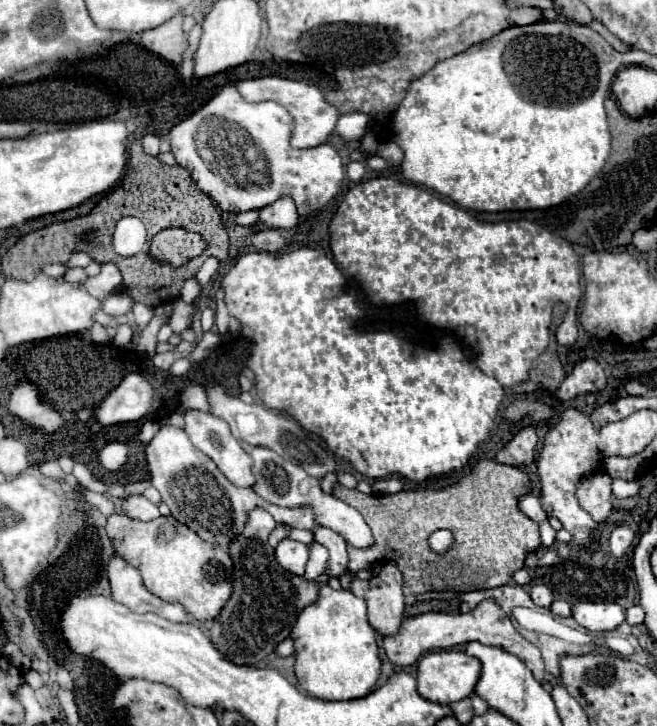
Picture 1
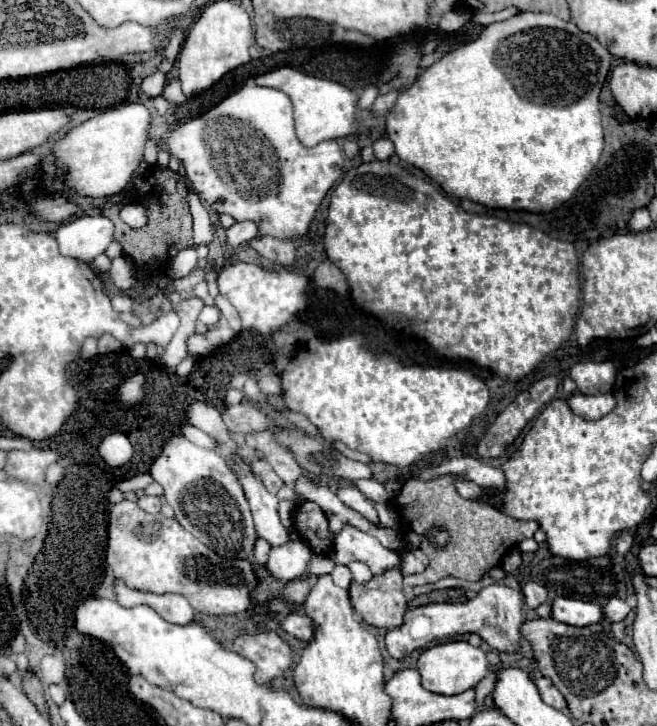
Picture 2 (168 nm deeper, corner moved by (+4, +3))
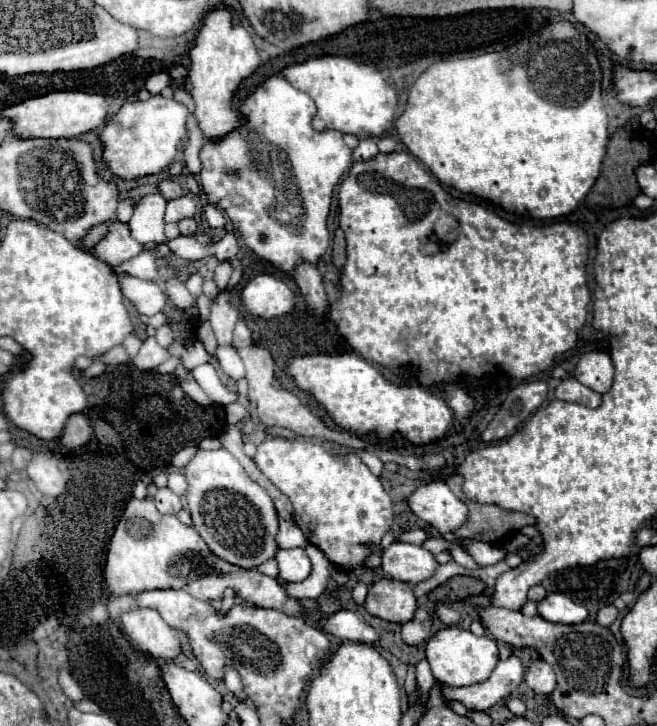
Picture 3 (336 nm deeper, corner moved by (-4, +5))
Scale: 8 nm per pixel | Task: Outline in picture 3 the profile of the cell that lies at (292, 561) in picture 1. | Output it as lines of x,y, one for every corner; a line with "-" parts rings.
281,549
277,553
277,565
279,565
279,575
291,583
303,581
311,573
311,561
305,549

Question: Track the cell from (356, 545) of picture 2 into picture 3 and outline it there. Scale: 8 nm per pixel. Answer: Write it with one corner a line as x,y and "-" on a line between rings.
393,543
383,553
383,569
397,581
405,583
421,583
429,579
439,563
435,557
423,549
421,545
409,545
409,543

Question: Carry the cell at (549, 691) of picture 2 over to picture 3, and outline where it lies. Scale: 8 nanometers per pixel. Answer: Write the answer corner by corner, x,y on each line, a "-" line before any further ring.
535,659
531,661
531,665
527,667
527,675
525,675
525,683
535,691
535,693
543,693
549,695
555,689
555,673
553,667
545,661
545,659

